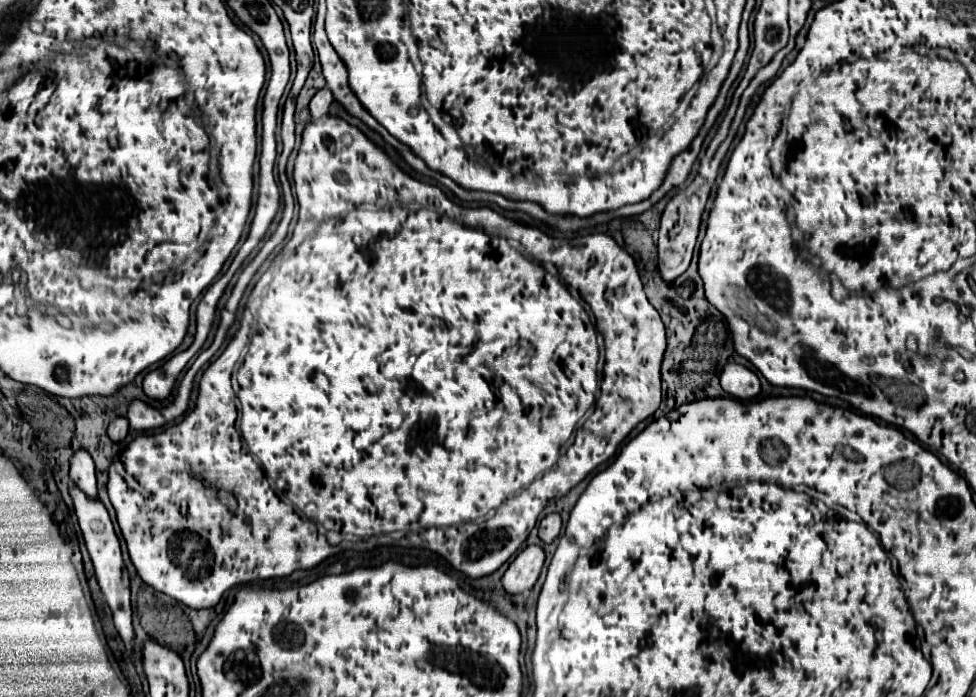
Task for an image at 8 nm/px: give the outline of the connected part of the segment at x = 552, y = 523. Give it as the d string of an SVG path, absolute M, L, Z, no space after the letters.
M557 512L547 514L539 526L539 540L549 544L559 536L559 532L561 532L561 514L557 514Z

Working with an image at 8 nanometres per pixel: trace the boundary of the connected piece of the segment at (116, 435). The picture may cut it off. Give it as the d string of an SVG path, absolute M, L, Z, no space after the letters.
M115 418L115 420L109 424L109 438L111 438L113 442L125 440L127 432L129 432L129 422L127 422L127 418Z

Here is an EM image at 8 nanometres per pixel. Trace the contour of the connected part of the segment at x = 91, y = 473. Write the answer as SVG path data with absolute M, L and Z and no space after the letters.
M85 450L75 452L71 458L71 480L73 484L91 500L97 500L97 478L95 478L95 464Z

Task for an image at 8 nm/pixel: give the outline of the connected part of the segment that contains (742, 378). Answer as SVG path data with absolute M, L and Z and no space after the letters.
M727 364L721 372L721 386L727 394L747 400L761 392L759 376L743 364Z

